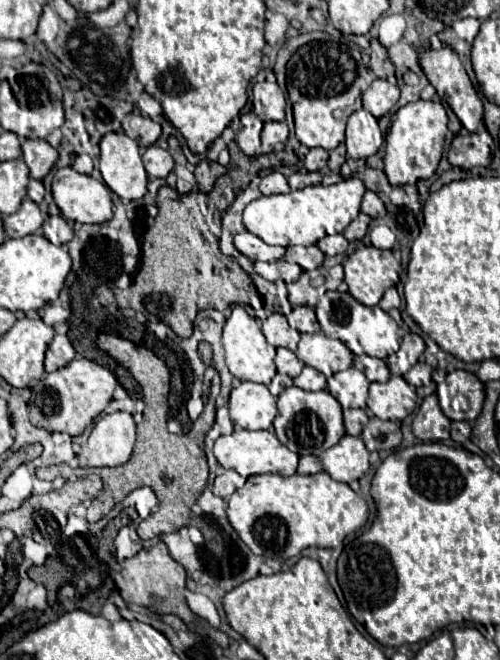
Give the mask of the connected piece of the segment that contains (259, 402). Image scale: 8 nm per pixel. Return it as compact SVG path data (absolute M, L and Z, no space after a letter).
M241 381L229 395L229 415L241 429L269 429L277 415L277 399L265 385Z

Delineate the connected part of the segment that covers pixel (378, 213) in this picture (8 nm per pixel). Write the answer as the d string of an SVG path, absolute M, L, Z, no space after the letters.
M367 191L363 195L361 211L367 213L369 217L373 217L373 219L383 219L385 217L385 205L383 205L383 201L373 191Z

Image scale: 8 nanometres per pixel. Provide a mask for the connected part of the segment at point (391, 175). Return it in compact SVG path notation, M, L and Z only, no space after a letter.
M415 101L401 107L391 117L391 127L385 137L385 173L391 185L415 185L419 179L429 179L441 159L443 141L447 135L447 113L439 101Z

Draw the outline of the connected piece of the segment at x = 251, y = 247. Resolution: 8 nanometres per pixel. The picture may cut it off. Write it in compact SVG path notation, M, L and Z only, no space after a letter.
M249 231L237 233L235 245L237 245L237 249L239 249L241 253L245 253L245 257L249 257L251 261L277 261L277 259L283 259L283 255L285 255L285 247L267 245L267 243L263 243L257 235L253 235L253 233L249 233Z

